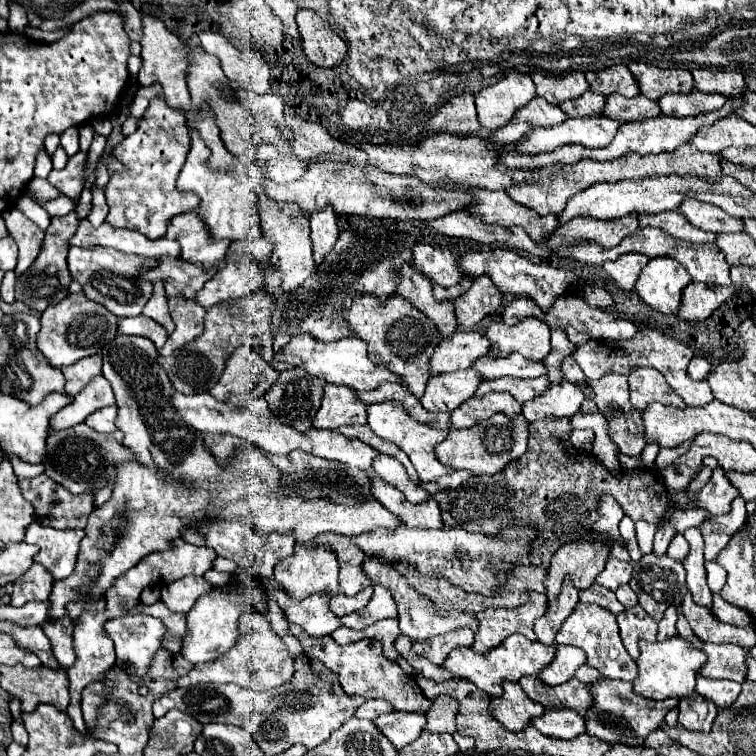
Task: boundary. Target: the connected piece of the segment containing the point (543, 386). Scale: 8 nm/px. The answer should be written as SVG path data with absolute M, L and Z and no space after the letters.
M497 378L497 380L485 380L475 396L483 396L487 392L509 392L519 404L525 404L537 396L541 396L551 386L549 378L533 378L533 380L521 380L521 378Z

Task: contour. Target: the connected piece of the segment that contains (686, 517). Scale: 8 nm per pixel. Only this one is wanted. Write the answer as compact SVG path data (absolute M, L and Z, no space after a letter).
M691 508L691 510L675 510L671 512L667 524L671 524L675 528L677 534L683 534L687 528L691 526L699 526L699 522L705 522L709 518L709 514L705 510L699 508Z

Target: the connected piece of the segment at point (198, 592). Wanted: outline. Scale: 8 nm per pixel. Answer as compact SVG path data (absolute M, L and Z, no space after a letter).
M187 576L187 578L181 578L177 582L163 586L161 600L173 612L187 614L193 608L193 604L197 602L197 598L209 594L211 590L213 590L213 586L203 576Z

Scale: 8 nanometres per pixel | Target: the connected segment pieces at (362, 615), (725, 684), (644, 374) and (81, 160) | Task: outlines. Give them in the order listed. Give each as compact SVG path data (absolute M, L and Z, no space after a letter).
M375 586L375 592L373 592L373 598L371 602L363 608L363 610L357 610L353 614L347 614L341 618L341 622L353 630L363 630L379 620L385 620L385 618L395 618L397 616L397 604L391 596L391 592L385 588L385 586Z
M697 676L695 692L713 700L719 708L723 708L723 706L731 706L735 702L735 698L741 692L741 684L729 682L729 680L709 680L705 676Z
M635 368L629 374L629 390L631 390L631 404L637 410L645 410L649 404L663 404L673 408L685 408L685 402L669 390L665 378L651 368Z
M77 152L75 156L69 158L69 162L63 170L51 170L47 180L53 186L59 186L59 190L63 190L65 196L69 196L69 198L79 196L83 190L83 184L85 184L85 166L87 166L85 158L87 158L85 152Z

